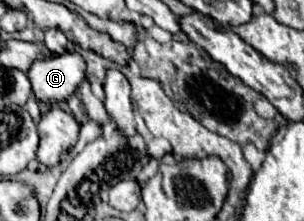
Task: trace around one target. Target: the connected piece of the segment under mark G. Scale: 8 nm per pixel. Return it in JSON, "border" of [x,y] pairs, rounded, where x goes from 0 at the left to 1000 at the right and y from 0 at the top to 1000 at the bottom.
{"border":[[[260,240],[161,249],[122,267],[89,339],[122,448],[181,475],[253,412],[280,357],[280,276]]]}

